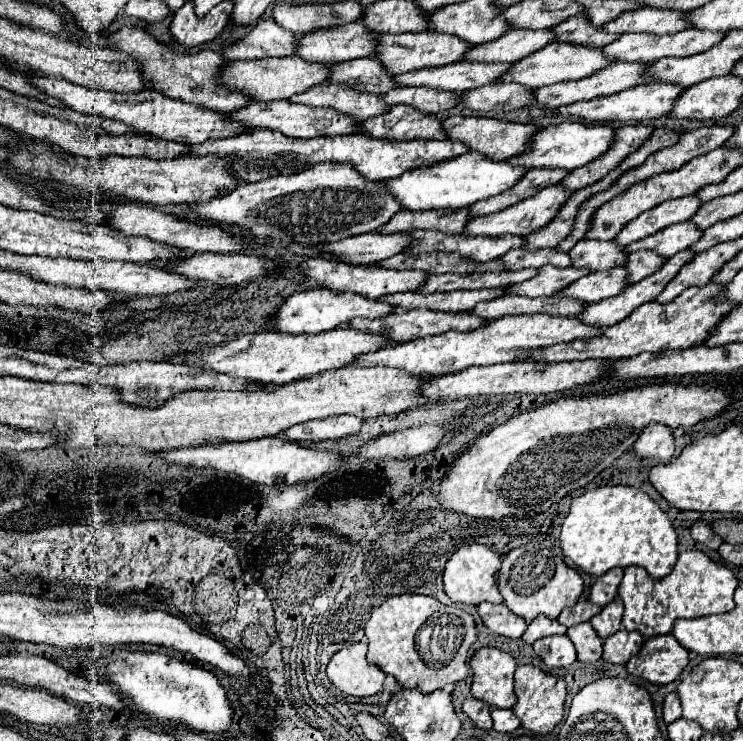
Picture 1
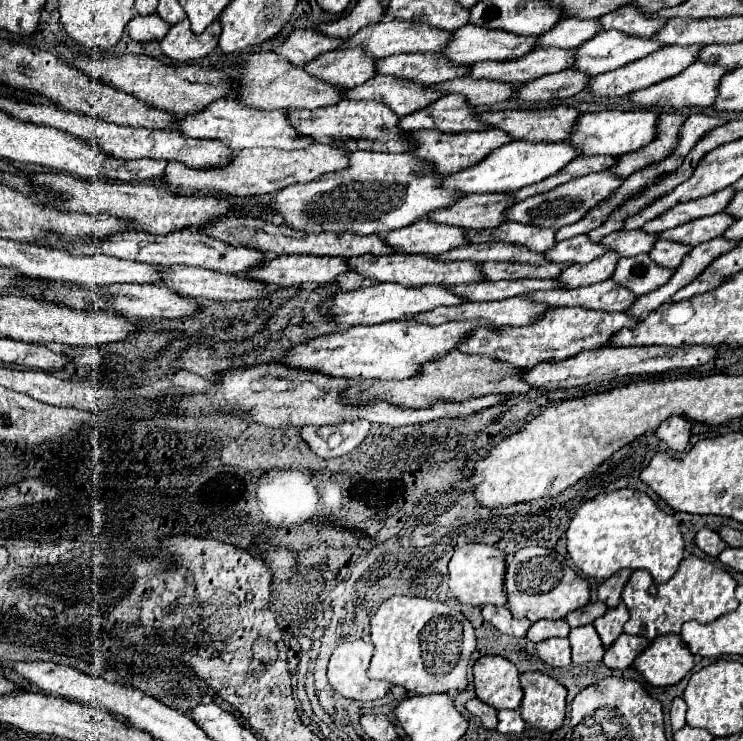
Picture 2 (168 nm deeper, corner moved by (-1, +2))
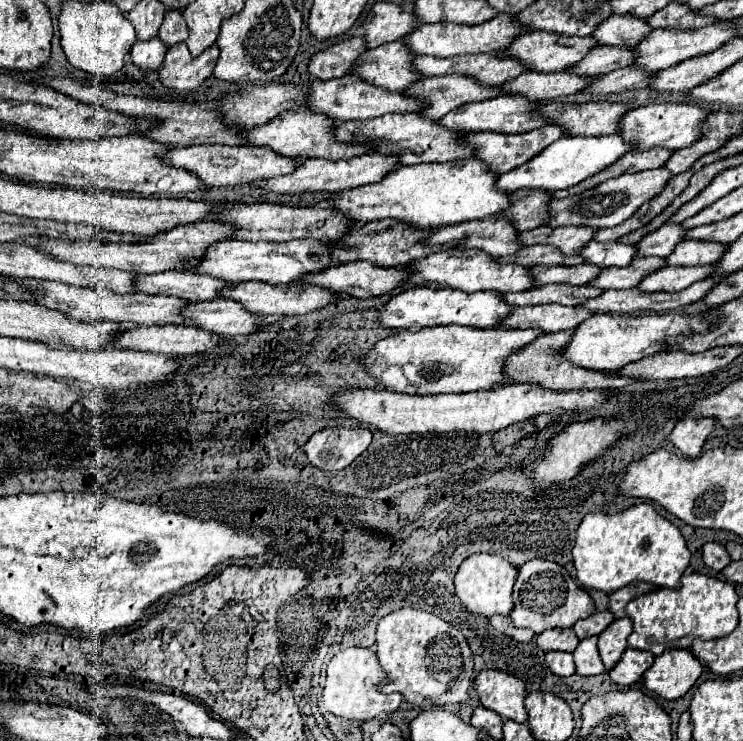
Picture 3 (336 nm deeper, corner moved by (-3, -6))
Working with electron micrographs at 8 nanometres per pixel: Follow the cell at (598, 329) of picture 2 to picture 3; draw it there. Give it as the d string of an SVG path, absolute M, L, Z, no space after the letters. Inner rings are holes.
M593 314L585 322L581 322L567 348L559 352L565 360L575 366L591 368L591 370L619 370L629 362L641 360L645 356L667 350L665 338L677 334L691 332L707 332L709 320L703 316L683 316L683 314L645 314L645 316L629 316L629 314Z

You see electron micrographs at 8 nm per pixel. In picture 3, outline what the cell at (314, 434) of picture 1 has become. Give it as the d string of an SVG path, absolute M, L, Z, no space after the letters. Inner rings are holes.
M325 428L315 432L303 446L309 462L321 470L343 470L371 444L371 430Z

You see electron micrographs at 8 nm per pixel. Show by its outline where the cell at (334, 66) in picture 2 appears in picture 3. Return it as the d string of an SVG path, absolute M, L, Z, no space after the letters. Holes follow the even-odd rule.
M389 42L379 48L367 50L349 72L351 76L363 76L369 84L379 84L381 88L391 88L391 92L405 90L411 82L419 80L411 70L413 54L403 46L403 42Z

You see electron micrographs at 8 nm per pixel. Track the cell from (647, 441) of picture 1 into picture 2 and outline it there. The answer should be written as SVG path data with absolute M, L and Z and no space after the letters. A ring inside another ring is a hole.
M669 416L659 428L657 428L657 438L665 442L667 448L673 452L683 452L689 444L691 438L691 428L693 422L685 420L683 416Z

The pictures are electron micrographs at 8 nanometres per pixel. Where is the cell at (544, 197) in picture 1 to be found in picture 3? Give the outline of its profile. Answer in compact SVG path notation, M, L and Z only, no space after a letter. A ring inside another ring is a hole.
M665 168L657 170L643 170L639 174L623 174L617 178L611 178L591 190L585 190L585 194L577 194L563 200L551 200L549 202L549 220L545 222L551 228L567 226L567 224L591 224L591 228L605 228L605 226L617 226L625 222L629 216L633 216L639 210L639 204L647 202L649 198L657 196L667 180L673 174Z

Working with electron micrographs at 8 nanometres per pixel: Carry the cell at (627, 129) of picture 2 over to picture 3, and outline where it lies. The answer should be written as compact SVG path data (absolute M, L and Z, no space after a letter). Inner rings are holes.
M653 104L645 108L629 110L619 120L619 136L627 140L627 144L635 144L633 150L643 148L685 148L693 144L701 134L701 124L707 116L707 108L701 108L699 104Z

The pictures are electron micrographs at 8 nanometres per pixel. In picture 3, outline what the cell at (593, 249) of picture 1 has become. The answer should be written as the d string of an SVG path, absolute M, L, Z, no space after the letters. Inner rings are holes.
M663 224L659 230L649 232L647 236L643 236L643 240L635 244L637 256L669 256L673 248L683 240L685 232L687 230L681 228L681 224Z

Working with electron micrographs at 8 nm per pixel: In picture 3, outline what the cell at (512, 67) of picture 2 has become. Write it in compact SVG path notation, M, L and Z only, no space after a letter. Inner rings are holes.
M595 46L587 52L587 56L567 68L571 74L575 76L599 76L599 74L607 74L613 72L617 68L625 68L631 64L633 54L627 48L617 48L617 46Z

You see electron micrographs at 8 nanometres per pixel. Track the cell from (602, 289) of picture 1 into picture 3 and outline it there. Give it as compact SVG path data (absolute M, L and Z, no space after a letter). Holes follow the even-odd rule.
M665 266L645 276L635 288L641 292L679 292L681 288L687 288L693 282L707 278L711 272L713 272L711 266L689 266L689 268Z

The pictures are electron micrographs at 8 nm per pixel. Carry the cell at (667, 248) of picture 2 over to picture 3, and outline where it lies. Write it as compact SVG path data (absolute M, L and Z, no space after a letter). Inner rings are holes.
M683 240L677 244L673 254L665 258L665 264L667 266L707 266L719 260L725 248L727 248L725 244Z

